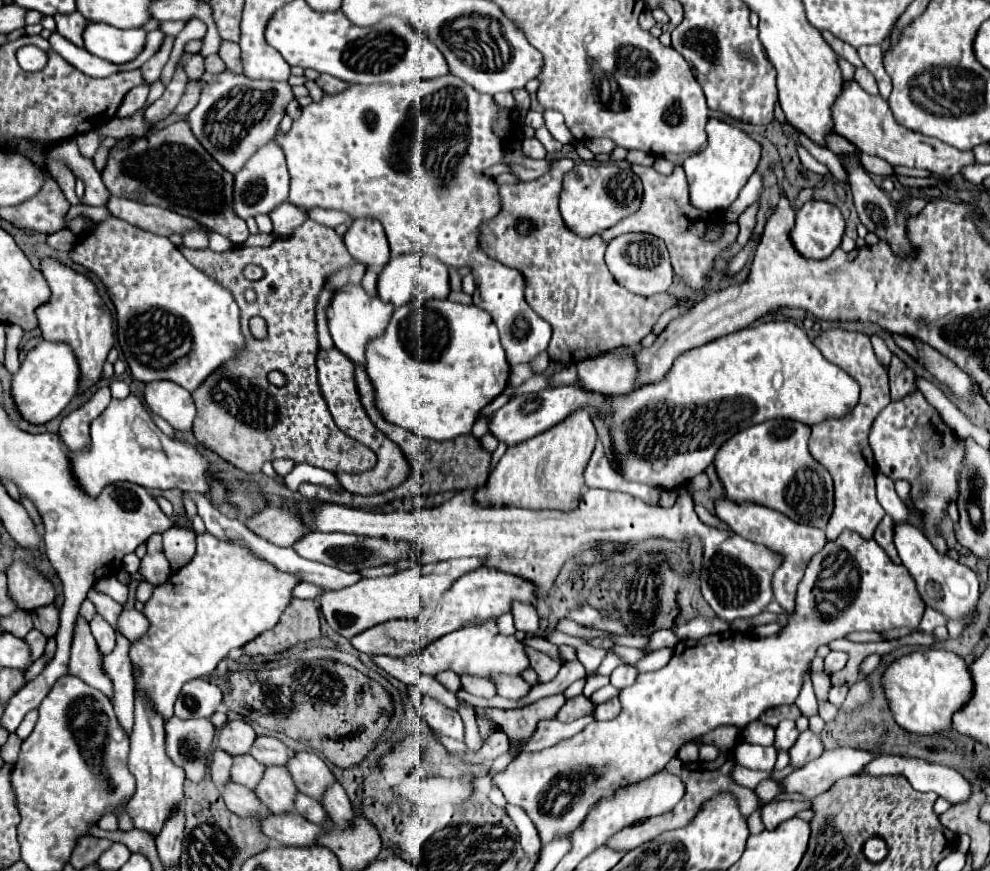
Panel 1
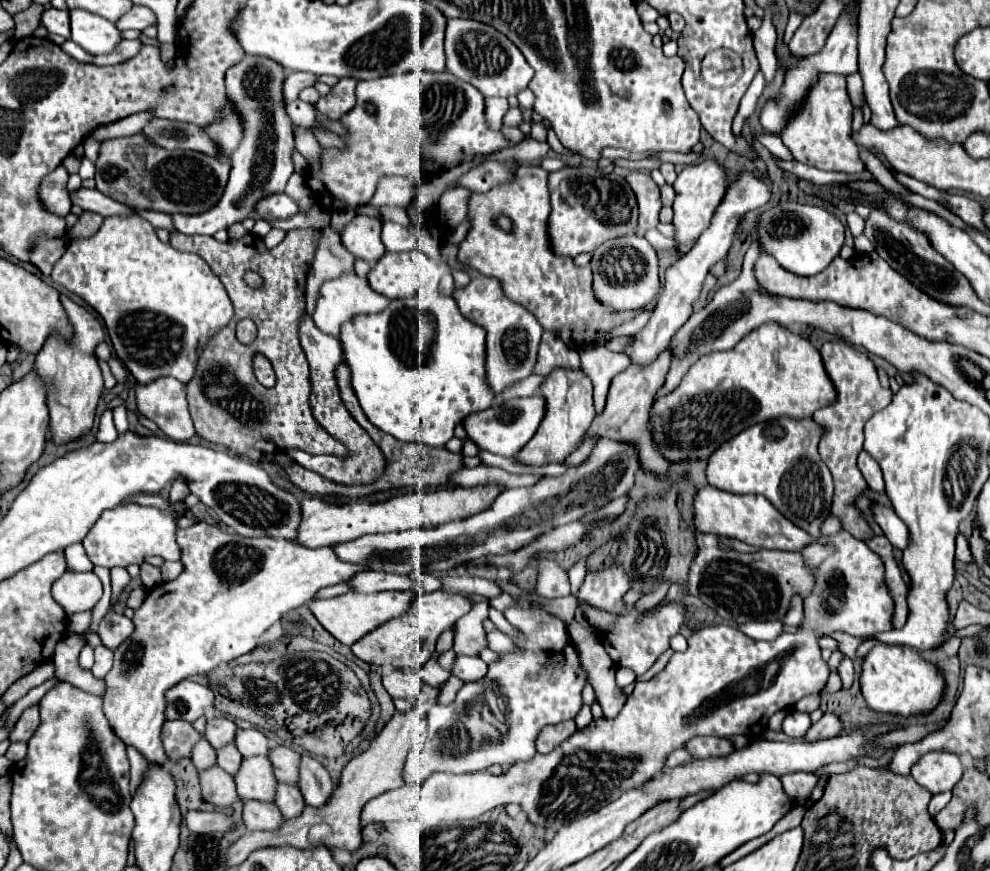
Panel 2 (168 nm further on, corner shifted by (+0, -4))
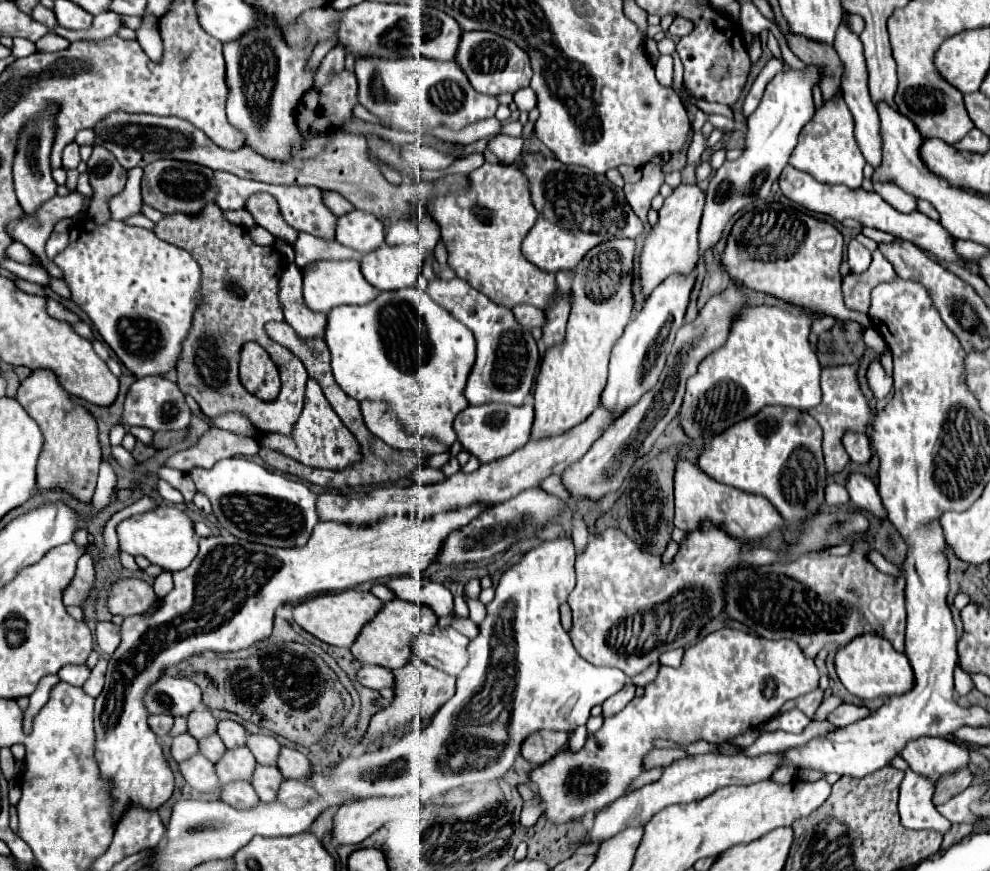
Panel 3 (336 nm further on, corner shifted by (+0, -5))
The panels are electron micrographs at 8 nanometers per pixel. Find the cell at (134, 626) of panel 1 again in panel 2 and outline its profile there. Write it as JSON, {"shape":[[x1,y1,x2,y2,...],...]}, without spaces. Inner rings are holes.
{"shape":[[109,611,101,623,99,623,99,637,107,649,117,649,131,633,133,633,133,623,125,615,117,615,115,611]]}

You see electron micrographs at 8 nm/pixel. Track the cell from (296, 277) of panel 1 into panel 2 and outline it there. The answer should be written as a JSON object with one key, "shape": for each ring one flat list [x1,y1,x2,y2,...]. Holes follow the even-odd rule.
{"shape":[[295,229,289,231,285,241,277,247,267,249,263,239,247,233,245,237,229,239,225,243,205,235,183,235,171,231,169,243,187,253,197,253,207,261,213,273,225,285,233,303,233,317,223,331,211,337,211,343,199,353,199,363,191,383,187,383,189,411,195,423,195,431,213,443,225,445,235,453,243,455,249,447,261,453,277,453,285,449,301,449,311,455,329,453,343,457,347,449,335,441,319,423,315,423,309,409,309,363,299,345,299,319,305,313,305,279,313,259,317,229],[255,271,263,277,263,285,253,289,245,283,245,273],[239,319,251,319,257,325,257,339,247,347,237,341,235,325],[217,345,217,347,209,347],[253,355,265,355,275,373,277,385,265,389,253,375]]}

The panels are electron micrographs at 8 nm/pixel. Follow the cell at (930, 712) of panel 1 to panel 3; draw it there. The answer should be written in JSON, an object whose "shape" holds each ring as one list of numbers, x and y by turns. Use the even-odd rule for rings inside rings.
{"shape":[[865,634,851,640,835,656,835,666,845,688,861,700,891,698,909,692,915,686,913,668,903,652,897,652,885,638,875,634]]}

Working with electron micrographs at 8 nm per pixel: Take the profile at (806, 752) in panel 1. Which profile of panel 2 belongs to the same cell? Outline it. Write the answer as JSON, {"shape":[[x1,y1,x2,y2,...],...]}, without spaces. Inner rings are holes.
{"shape":[[825,713,817,723,813,723,805,735,807,741,829,739,831,735,839,735,843,731,843,719,835,713]]}

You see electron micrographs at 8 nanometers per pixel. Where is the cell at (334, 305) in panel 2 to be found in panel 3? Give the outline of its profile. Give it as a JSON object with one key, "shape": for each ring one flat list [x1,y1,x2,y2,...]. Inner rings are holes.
{"shape":[[321,260,307,268,303,272,303,296,305,304,313,312,329,314,333,308,343,306,343,304,369,304,379,296,379,290,367,284,367,280,361,274,359,262,355,260,345,260,345,262,333,262,333,260]]}

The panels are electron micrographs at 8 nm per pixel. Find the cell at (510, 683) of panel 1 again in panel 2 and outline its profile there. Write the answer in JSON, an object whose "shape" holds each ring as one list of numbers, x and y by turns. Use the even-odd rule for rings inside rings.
{"shape":[[457,655,451,667,451,675,459,677,461,681,481,681,487,675,487,663,481,657]]}

